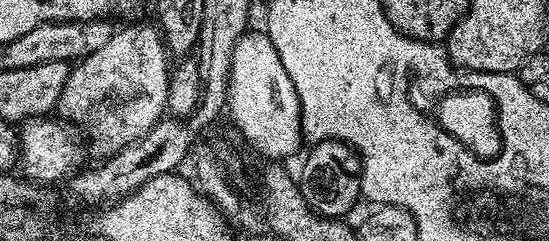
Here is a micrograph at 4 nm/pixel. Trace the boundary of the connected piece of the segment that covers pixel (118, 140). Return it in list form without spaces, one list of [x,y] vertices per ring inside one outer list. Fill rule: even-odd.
[[[155,24],[117,28],[112,34],[110,43],[104,44],[99,51],[94,51],[94,55],[86,55],[69,68],[66,85],[62,87],[55,112],[63,120],[82,130],[87,144],[90,149],[92,144],[92,149],[98,158],[109,158],[112,154],[121,152],[126,146],[142,139],[165,116],[169,76],[169,52],[165,48],[161,30]]]

